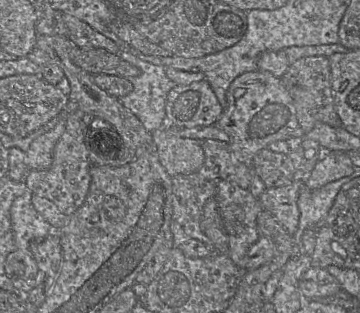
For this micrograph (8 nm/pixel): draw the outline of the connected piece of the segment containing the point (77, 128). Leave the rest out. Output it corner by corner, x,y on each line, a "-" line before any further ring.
82,111
66,113
65,131
54,147
51,165
43,170
28,170
24,180
27,189
34,195
52,201
62,213
68,216
82,206
89,191
91,163
86,133
92,118
96,117
87,116

